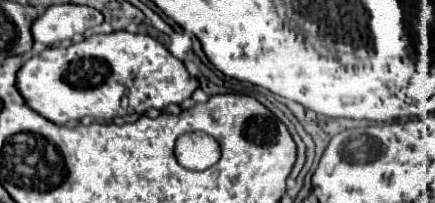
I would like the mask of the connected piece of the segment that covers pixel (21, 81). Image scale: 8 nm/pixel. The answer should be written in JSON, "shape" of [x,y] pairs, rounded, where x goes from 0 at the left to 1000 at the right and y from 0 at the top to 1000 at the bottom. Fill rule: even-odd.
{"shape":[[[207,133],[198,163],[166,172],[166,192],[103,227],[92,271],[51,310],[37,360],[37,438],[69,537],[133,616],[198,567],[253,596],[299,557],[326,567],[340,537],[377,537],[395,507],[414,517],[455,429],[423,310],[331,163],[209,167]]]}

